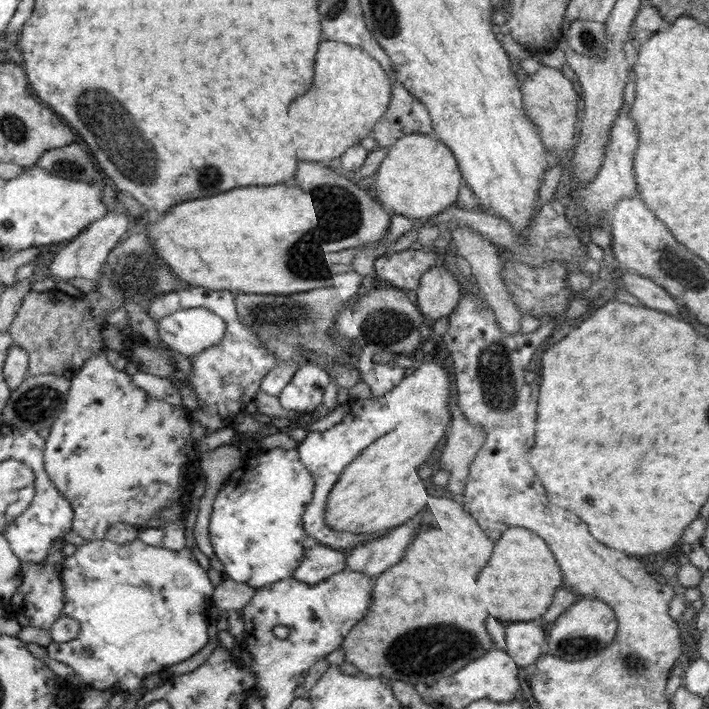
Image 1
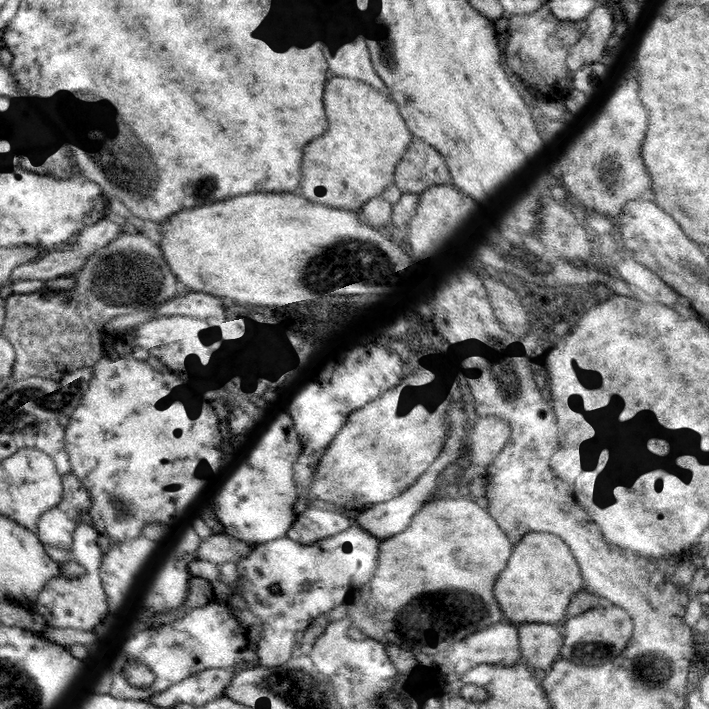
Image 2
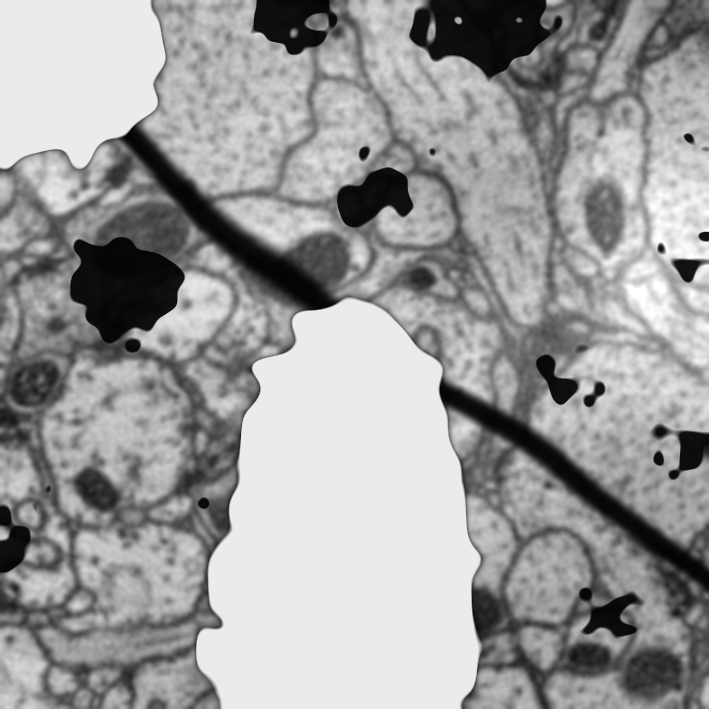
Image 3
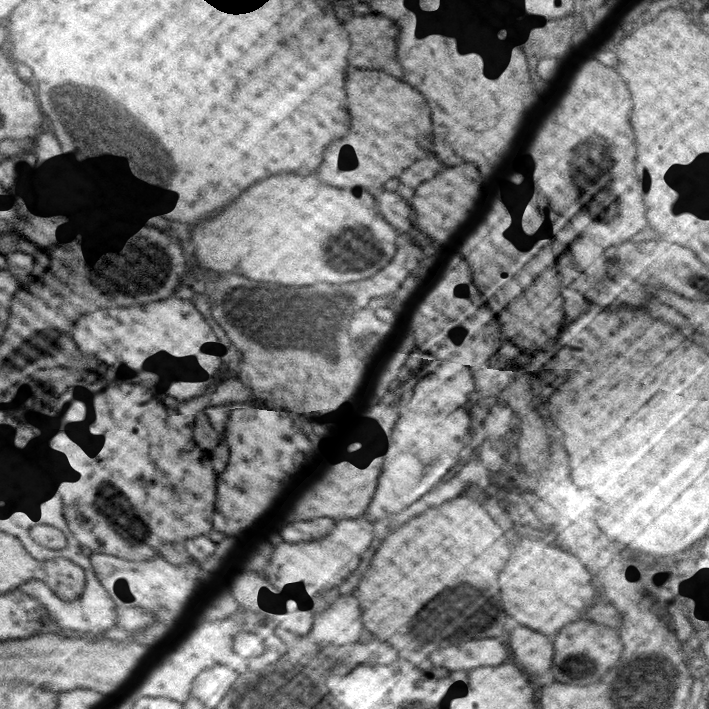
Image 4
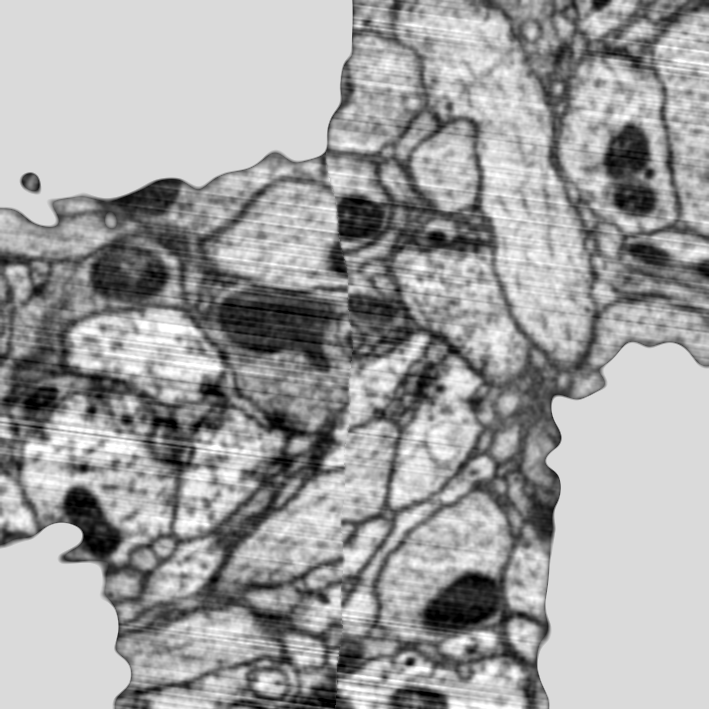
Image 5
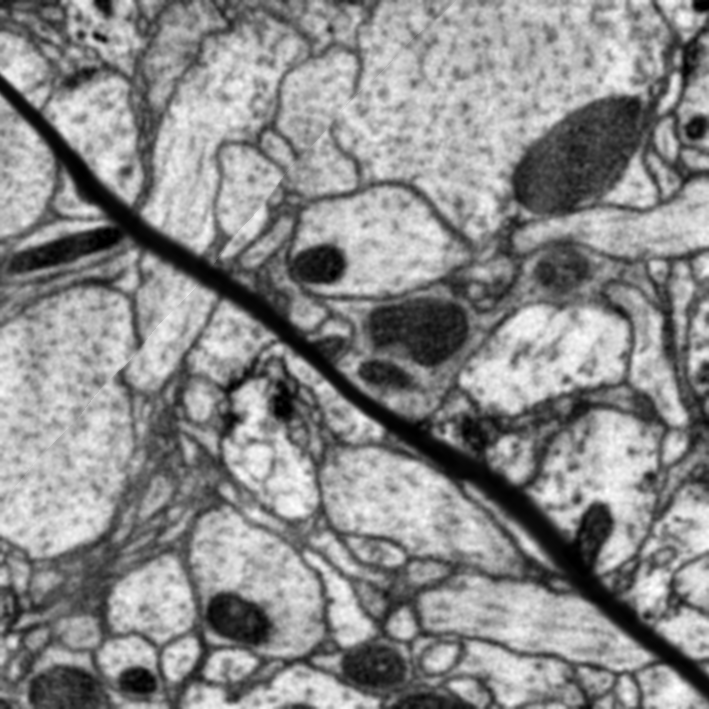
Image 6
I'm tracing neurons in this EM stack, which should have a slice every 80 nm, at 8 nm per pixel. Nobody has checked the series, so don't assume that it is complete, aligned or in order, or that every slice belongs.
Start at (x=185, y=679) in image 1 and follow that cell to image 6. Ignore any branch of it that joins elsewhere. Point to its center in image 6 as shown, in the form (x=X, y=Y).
(x=514, y=681)

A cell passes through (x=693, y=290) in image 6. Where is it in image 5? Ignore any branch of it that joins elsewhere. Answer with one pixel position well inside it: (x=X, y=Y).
(x=17, y=274)

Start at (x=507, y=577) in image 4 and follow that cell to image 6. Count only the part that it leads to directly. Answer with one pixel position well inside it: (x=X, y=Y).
(x=157, y=599)

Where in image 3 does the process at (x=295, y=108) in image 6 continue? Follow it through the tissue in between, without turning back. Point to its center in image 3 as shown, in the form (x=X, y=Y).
(x=353, y=130)

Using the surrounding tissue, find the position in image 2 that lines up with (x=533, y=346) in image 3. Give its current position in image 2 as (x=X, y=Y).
(x=541, y=295)

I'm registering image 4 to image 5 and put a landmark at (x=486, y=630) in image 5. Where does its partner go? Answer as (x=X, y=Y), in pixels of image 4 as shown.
(x=487, y=638)

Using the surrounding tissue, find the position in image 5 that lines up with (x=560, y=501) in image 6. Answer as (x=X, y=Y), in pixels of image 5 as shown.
(x=114, y=481)

